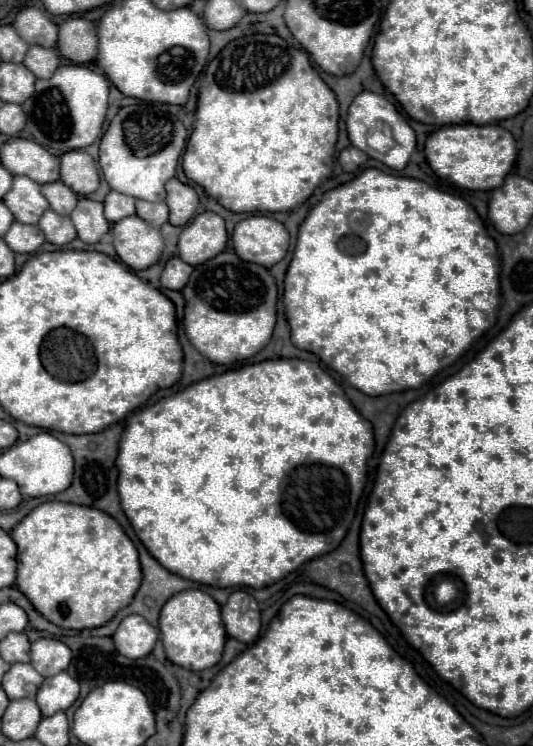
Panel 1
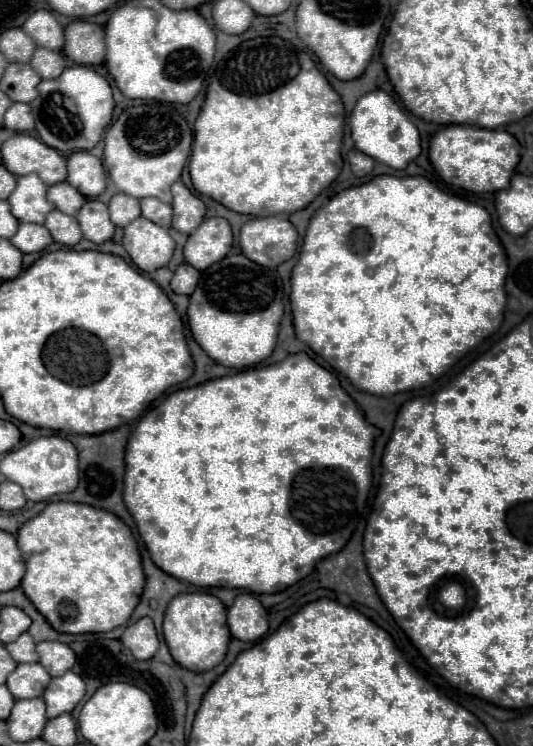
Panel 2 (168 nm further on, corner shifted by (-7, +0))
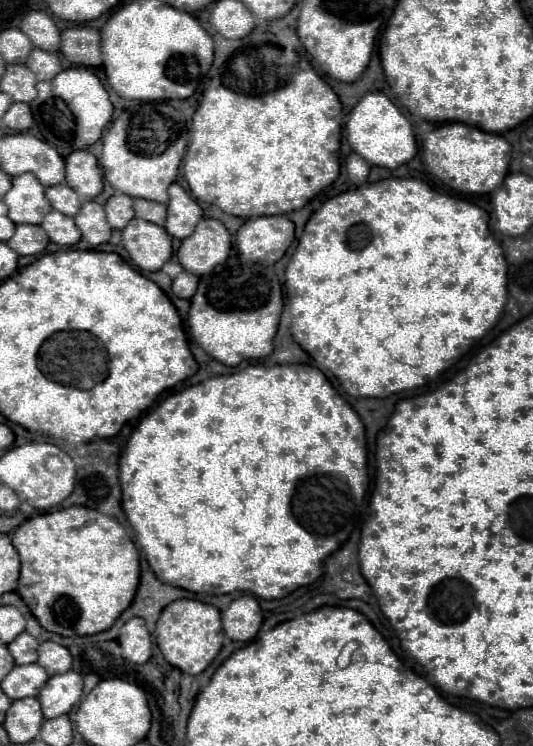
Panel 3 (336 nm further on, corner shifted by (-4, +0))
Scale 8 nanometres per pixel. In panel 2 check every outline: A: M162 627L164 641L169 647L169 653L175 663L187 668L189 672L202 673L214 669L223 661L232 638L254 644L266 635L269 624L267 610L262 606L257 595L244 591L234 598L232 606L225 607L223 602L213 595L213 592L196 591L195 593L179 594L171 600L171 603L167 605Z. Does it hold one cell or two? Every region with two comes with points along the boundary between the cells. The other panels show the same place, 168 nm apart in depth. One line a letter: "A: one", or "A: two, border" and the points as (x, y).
A: two, border (226, 607), (226, 624), (232, 637)

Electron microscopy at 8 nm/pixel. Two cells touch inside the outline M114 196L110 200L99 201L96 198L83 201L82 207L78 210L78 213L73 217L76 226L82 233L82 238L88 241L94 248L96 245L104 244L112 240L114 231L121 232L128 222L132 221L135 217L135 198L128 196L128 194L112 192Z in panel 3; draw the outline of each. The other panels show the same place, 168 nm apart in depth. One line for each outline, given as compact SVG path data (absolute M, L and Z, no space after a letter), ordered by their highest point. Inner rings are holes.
M112 192L110 200L104 200L108 224L114 231L121 232L135 217L135 198L128 194Z
M96 198L83 201L82 207L73 217L76 226L82 233L82 238L88 241L94 248L96 245L104 244L112 240L114 230L108 224L108 219L105 213L105 203Z

